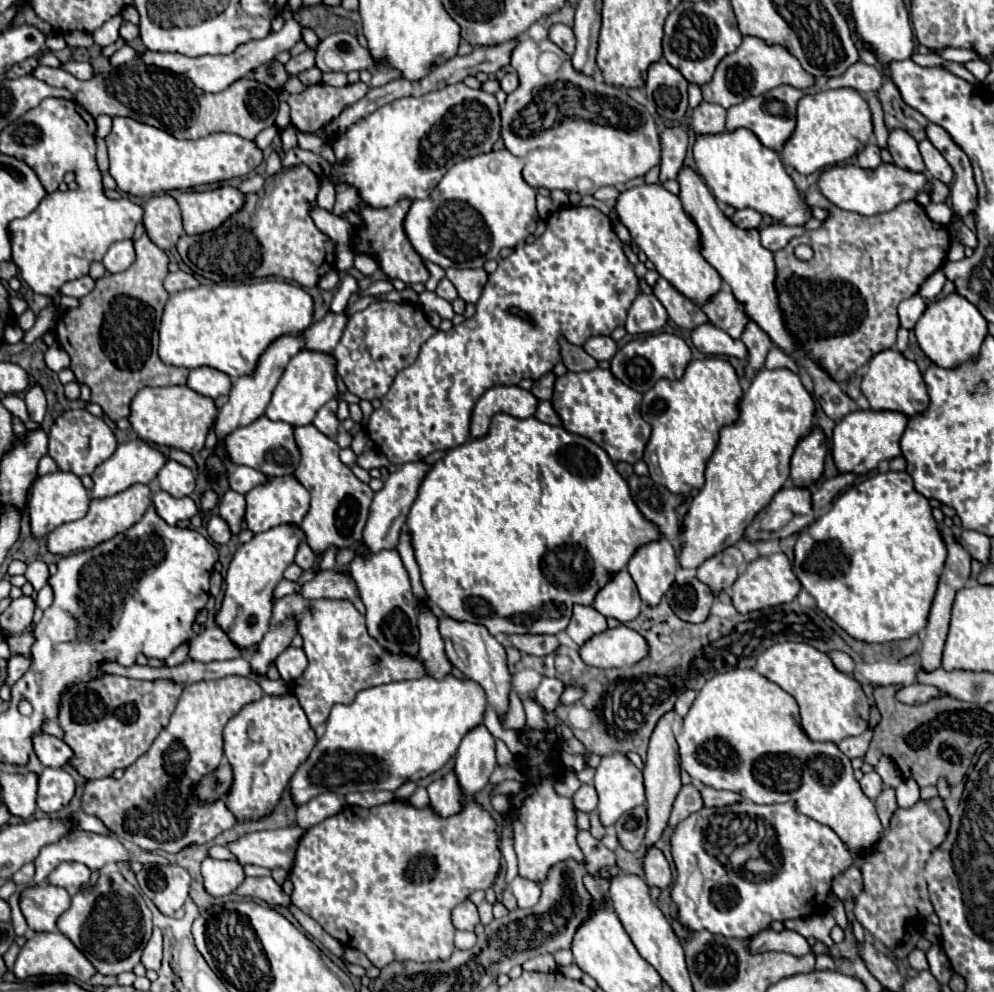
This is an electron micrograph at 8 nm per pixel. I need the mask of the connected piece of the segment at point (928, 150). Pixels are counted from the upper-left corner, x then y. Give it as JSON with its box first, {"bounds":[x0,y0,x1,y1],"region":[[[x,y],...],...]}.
{"bounds":[919,139,953,185],"region":[[[927,139],[921,141],[921,143],[919,143],[919,149],[921,149],[921,155],[923,155],[923,161],[925,161],[927,171],[929,171],[935,179],[951,185],[951,181],[953,181],[953,169],[951,169],[951,165],[945,161],[945,157],[931,145],[931,141],[927,141]]]}

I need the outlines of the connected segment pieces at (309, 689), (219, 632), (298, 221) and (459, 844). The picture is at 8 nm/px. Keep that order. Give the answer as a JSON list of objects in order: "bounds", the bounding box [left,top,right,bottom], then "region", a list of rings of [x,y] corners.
[{"bounds":[269,593,425,727],"region":[[[293,593],[275,601],[269,623],[271,627],[275,627],[291,615],[299,619],[299,633],[303,635],[303,651],[307,653],[309,659],[305,673],[293,685],[293,693],[299,697],[299,703],[305,709],[311,727],[325,723],[333,705],[337,703],[349,705],[361,689],[369,689],[391,681],[419,679],[421,675],[425,675],[425,667],[421,661],[385,651],[367,633],[365,617],[347,599],[307,601],[301,595]]]},{"bounds":[189,627,257,661],"region":[[[211,627],[205,629],[201,635],[191,639],[191,651],[189,657],[193,661],[223,661],[223,659],[235,659],[235,657],[249,657],[257,651],[253,649],[237,649],[229,637],[225,637],[225,631],[221,627]]]},{"bounds":[177,165,335,287],"region":[[[297,165],[283,169],[279,175],[267,177],[265,187],[257,193],[247,195],[245,209],[229,217],[219,229],[203,235],[183,235],[177,243],[177,251],[185,265],[191,267],[193,273],[211,279],[215,283],[239,283],[255,277],[267,277],[277,275],[283,279],[291,279],[299,283],[301,287],[315,287],[319,277],[323,277],[327,271],[335,267],[335,245],[333,241],[315,227],[313,219],[309,217],[309,209],[315,203],[315,195],[319,189],[319,181],[315,173],[307,165]]]},{"bounds":[289,799,501,967],"region":[[[393,799],[389,803],[377,805],[377,807],[357,807],[357,805],[347,805],[345,809],[341,809],[341,813],[327,817],[325,821],[313,825],[311,829],[305,831],[305,835],[299,841],[297,853],[295,853],[295,863],[293,869],[289,873],[289,879],[293,883],[293,893],[291,893],[291,901],[309,917],[313,917],[329,935],[333,935],[339,943],[343,943],[345,947],[353,947],[363,951],[369,961],[375,967],[385,967],[391,961],[439,961],[439,959],[449,959],[449,955],[455,949],[453,943],[453,935],[455,935],[455,927],[451,923],[451,911],[463,903],[471,893],[479,891],[479,889],[487,889],[493,883],[493,877],[497,873],[501,861],[501,851],[499,851],[499,835],[497,835],[497,821],[493,819],[493,815],[479,803],[479,801],[469,801],[469,805],[465,805],[457,815],[453,817],[437,817],[437,811],[427,805],[427,807],[413,807],[407,801],[399,801]]]}]

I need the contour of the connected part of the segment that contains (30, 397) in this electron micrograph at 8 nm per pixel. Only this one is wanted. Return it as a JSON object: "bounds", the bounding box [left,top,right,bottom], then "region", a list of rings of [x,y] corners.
{"bounds":[25,383,47,423],"region":[[[39,383],[31,385],[27,395],[25,395],[25,403],[27,403],[27,411],[29,411],[29,417],[35,421],[35,423],[41,423],[43,417],[45,417],[45,409],[47,409],[47,401],[45,401],[45,393],[41,389]]]}

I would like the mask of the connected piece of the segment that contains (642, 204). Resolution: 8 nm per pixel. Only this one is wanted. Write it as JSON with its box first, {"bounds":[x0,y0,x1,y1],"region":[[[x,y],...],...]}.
{"bounds":[615,183,721,305],"region":[[[643,183],[639,187],[619,191],[615,211],[619,221],[629,229],[633,241],[655,265],[659,275],[665,277],[685,297],[701,305],[711,297],[711,293],[717,293],[721,289],[719,273],[701,255],[699,229],[683,211],[683,205],[677,195],[673,195],[659,183]]]}

